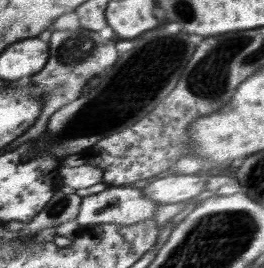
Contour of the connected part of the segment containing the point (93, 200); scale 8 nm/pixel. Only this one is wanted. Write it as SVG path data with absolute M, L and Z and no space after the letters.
M108 186L101 193L82 199L76 219L83 231L97 224L137 225L154 219L160 204L145 197L142 189Z

